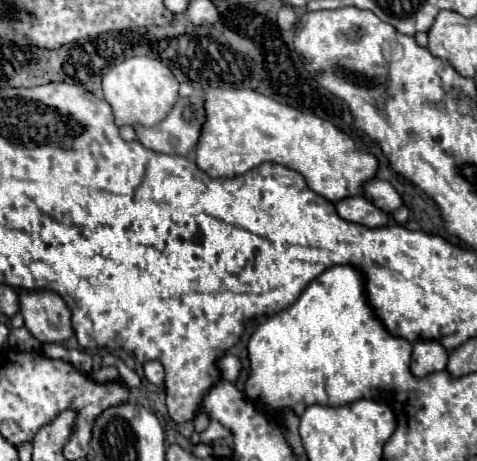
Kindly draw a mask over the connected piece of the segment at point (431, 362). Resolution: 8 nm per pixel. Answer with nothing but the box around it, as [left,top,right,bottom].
[410,340,448,378]

